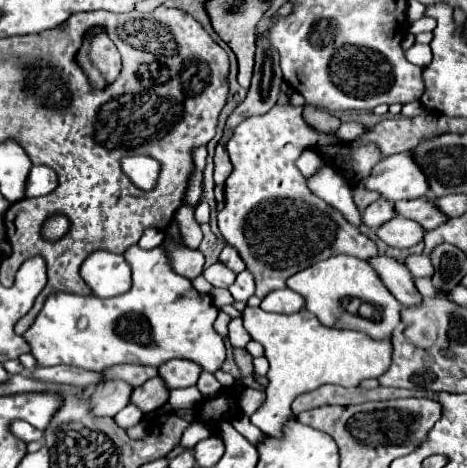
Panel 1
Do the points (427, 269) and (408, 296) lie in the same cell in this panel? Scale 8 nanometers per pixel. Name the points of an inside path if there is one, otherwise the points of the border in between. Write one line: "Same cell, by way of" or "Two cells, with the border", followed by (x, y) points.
Two cells, with the border (404, 262), (404, 265), (409, 269), (409, 272), (411, 272), (411, 276), (414, 276), (415, 279)

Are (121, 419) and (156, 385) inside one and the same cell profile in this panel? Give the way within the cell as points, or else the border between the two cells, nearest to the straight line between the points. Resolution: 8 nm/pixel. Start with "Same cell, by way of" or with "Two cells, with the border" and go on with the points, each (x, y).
Two cells, with the border (130, 403), (136, 404), (144, 412), (144, 415), (146, 417)

